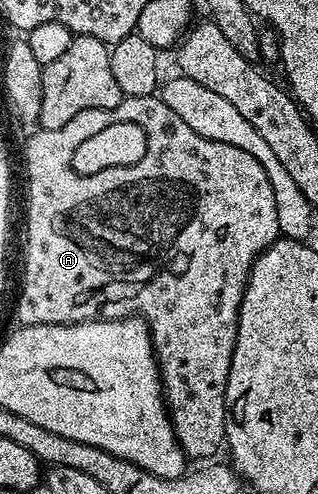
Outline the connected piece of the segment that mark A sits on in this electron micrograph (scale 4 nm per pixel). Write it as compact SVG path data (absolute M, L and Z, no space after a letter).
M147 94L147 95L146 95L146 96L142 96L142 97L141 97L141 98L129 98L129 97L125 97L125 98L124 98L124 99L123 99L123 100L122 100L122 101L120 101L120 103L119 103L119 104L117 104L117 105L116 105L116 106L115 106L115 107L114 107L114 108L90 108L90 109L89 109L89 110L87 110L87 111L86 111L86 112L78 112L78 116L74 116L74 120L70 120L70 121L69 121L69 122L68 122L68 123L66 123L66 124L62 124L62 128L54 128L54 129L53 129L53 130L42 130L42 129L37 129L37 130L36 130L36 131L35 131L35 133L36 133L36 134L32 134L32 135L30 135L30 136L29 136L29 138L28 138L28 143L26 143L26 144L25 144L25 146L24 146L24 170L25 170L25 172L26 172L26 173L28 173L28 243L26 243L26 244L25 244L25 246L24 246L24 283L22 283L22 284L21 284L21 286L20 286L20 299L18 299L18 300L17 300L17 302L16 302L16 318L17 318L17 320L18 320L18 321L17 321L17 323L19 323L19 325L20 325L20 326L61 326L61 325L62 325L62 324L70 324L70 323L72 323L72 322L91 322L91 321L93 321L93 320L107 320L107 319L110 319L110 318L130 318L130 317L133 317L133 316L139 316L139 317L141 317L141 318L143 318L143 319L144 319L144 321L145 321L145 322L147 322L147 324L148 324L148 334L149 334L149 335L150 335L150 337L151 337L151 338L152 338L152 353L153 353L153 354L155 354L155 355L156 355L156 364L157 364L157 366L159 366L159 367L160 367L160 382L161 382L161 384L162 384L162 385L164 385L164 401L165 401L165 402L167 402L167 403L168 403L168 412L169 412L169 414L171 414L171 415L172 415L172 426L173 426L173 427L174 427L174 428L175 428L175 430L176 430L176 438L177 438L177 439L179 439L179 441L180 441L180 444L181 444L181 446L183 446L183 447L184 447L184 453L185 453L185 455L187 455L187 457L188 457L188 458L189 458L189 459L192 459L192 458L204 458L204 459L200 459L200 460L212 460L212 459L215 459L215 458L216 458L216 457L217 457L217 455L219 455L219 454L216 454L216 453L218 453L218 452L219 452L219 450L220 450L220 446L221 446L221 450L222 450L222 447L223 447L223 446L224 446L224 445L225 445L225 442L226 442L226 439L225 439L225 437L224 437L224 433L225 433L225 432L226 432L226 424L227 424L227 423L228 423L228 419L229 419L229 417L228 417L228 406L227 406L227 405L226 405L226 404L225 404L225 403L224 403L224 401L225 401L225 400L226 400L226 384L227 384L227 383L228 383L228 377L229 377L229 376L230 376L230 364L231 364L231 363L232 363L232 357L233 357L233 356L234 356L234 344L235 344L235 343L236 343L236 337L237 337L237 336L238 336L238 324L239 324L239 323L240 323L240 305L241 305L241 304L242 304L242 300L243 300L243 299L244 299L244 293L245 293L245 292L246 292L246 288L247 288L247 287L248 287L248 277L249 277L249 276L250 276L250 272L251 272L251 271L252 271L252 265L253 265L253 264L254 264L254 260L255 260L255 259L256 259L256 257L257 257L257 256L259 256L259 254L261 254L261 253L262 253L262 252L263 252L263 251L264 251L264 250L267 250L267 249L268 249L268 247L269 247L269 246L271 246L271 245L272 245L272 243L273 243L273 242L275 242L275 241L276 241L276 239L277 239L277 238L279 238L279 237L281 237L281 232L280 232L280 229L279 229L279 228L278 228L278 204L274 204L274 188L273 188L273 187L272 187L272 185L271 185L271 184L270 184L270 176L266 176L266 168L262 168L262 164L258 164L258 160L254 160L254 156L250 156L250 152L242 152L242 148L234 148L234 144L226 144L226 143L225 143L225 142L219 142L219 141L218 141L218 140L210 140L210 139L209 139L209 138L207 138L207 137L206 137L206 136L198 136L198 132L194 132L194 128L190 128L190 124L186 124L186 120L182 120L182 116L178 116L178 112L174 112L174 111L173 111L173 110L172 110L172 109L170 109L170 108L169 108L169 106L167 106L167 104L165 104L165 102L164 102L164 99L163 99L163 97L160 97L160 96L153 96L153 95L151 95L151 94Z

